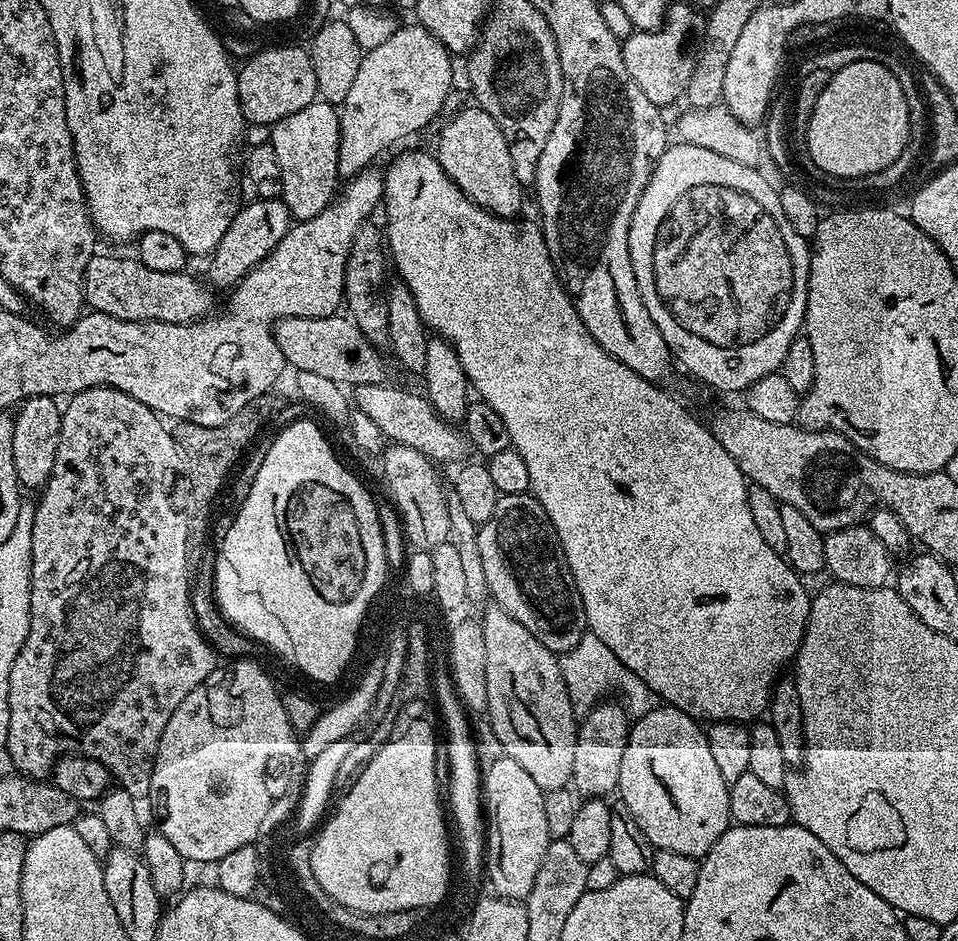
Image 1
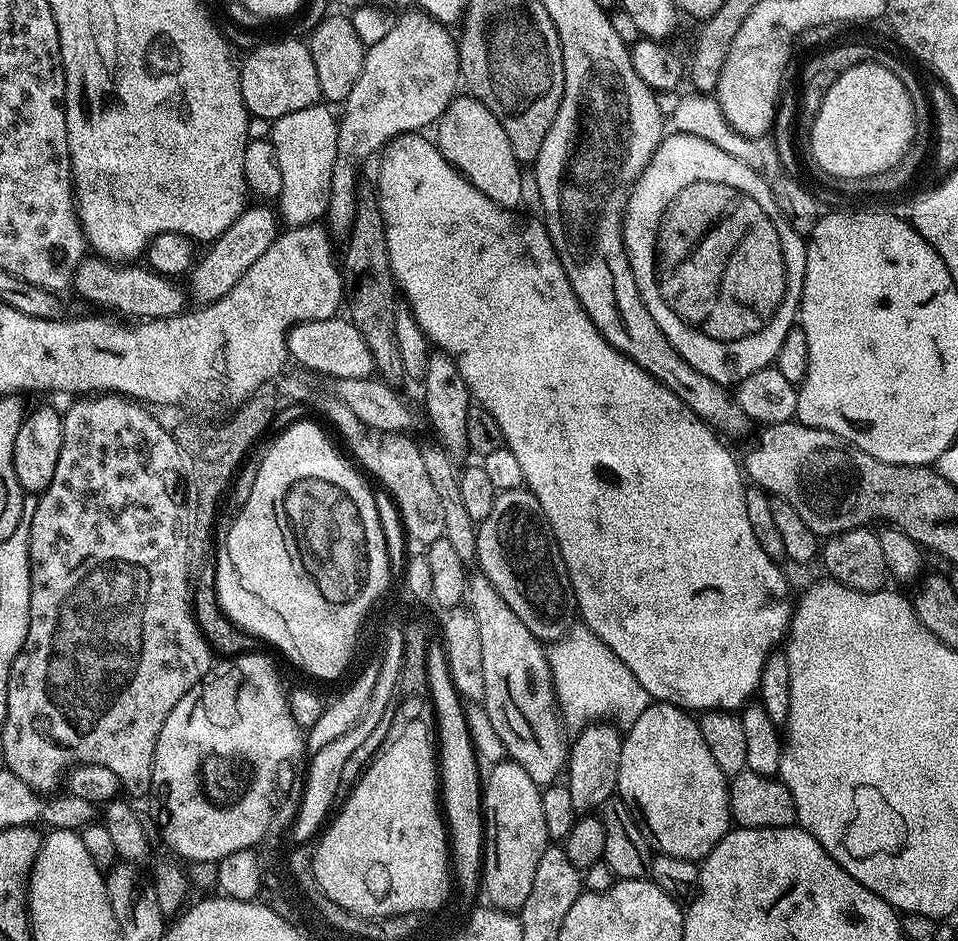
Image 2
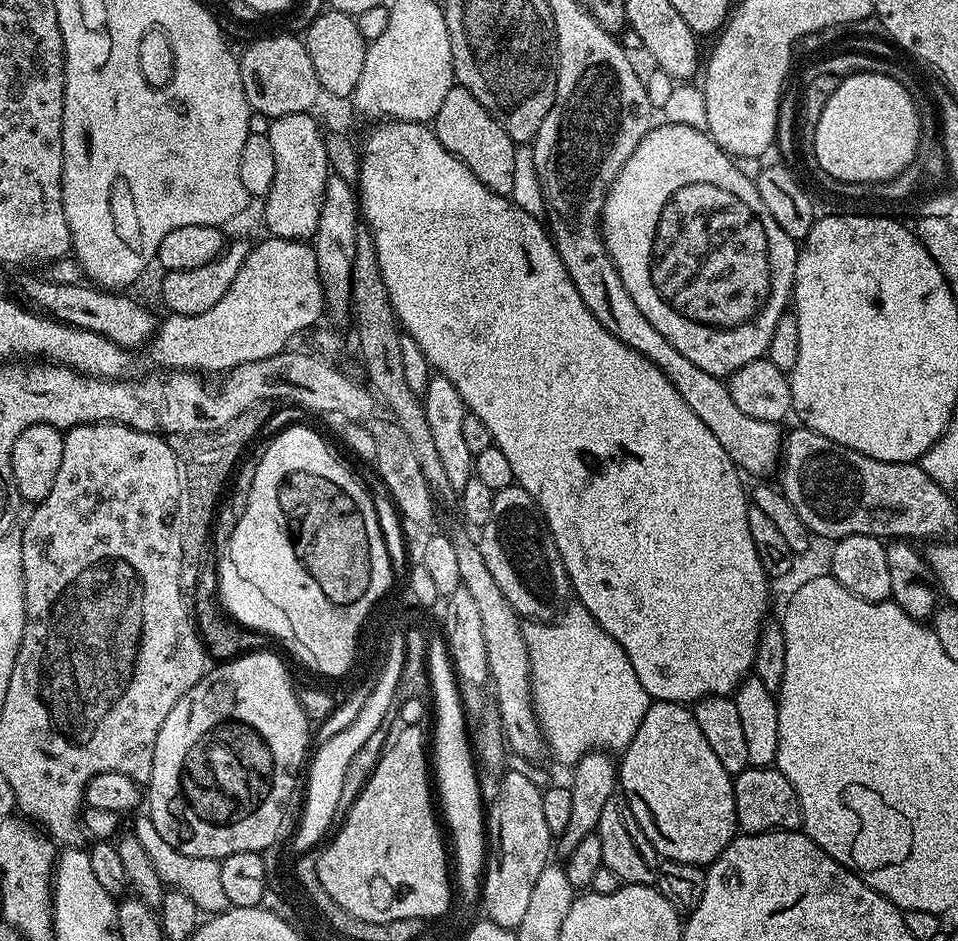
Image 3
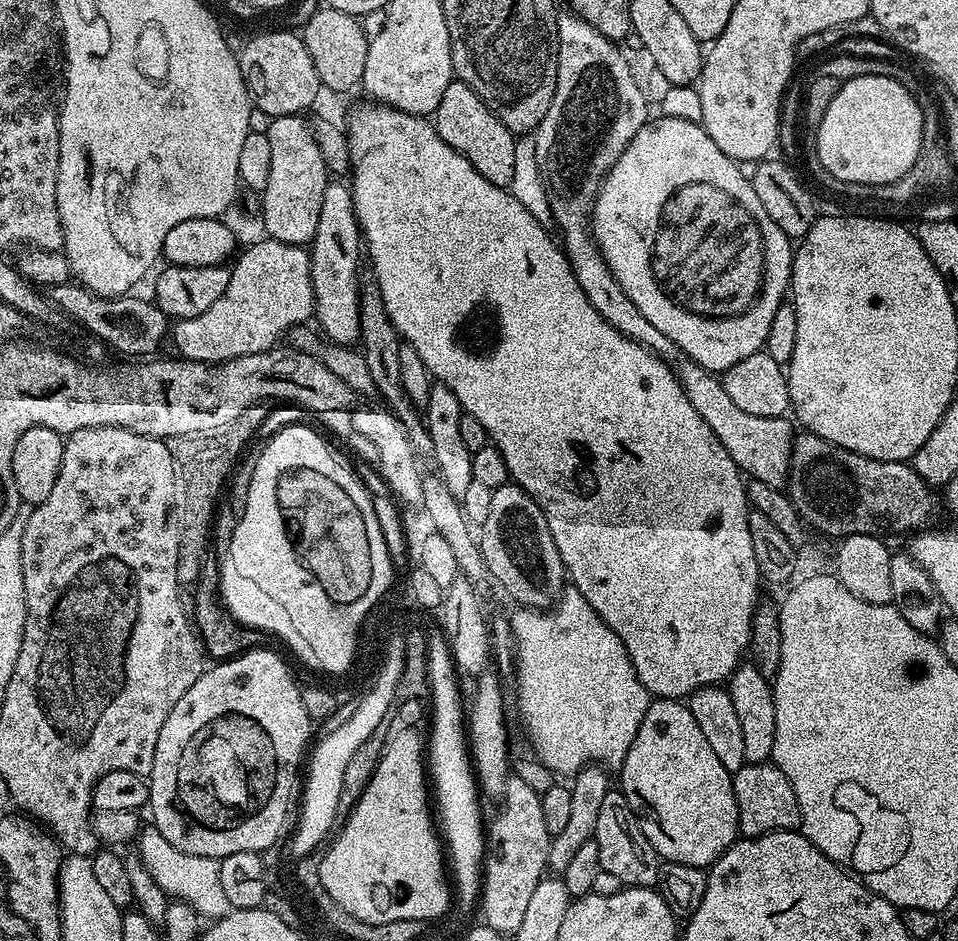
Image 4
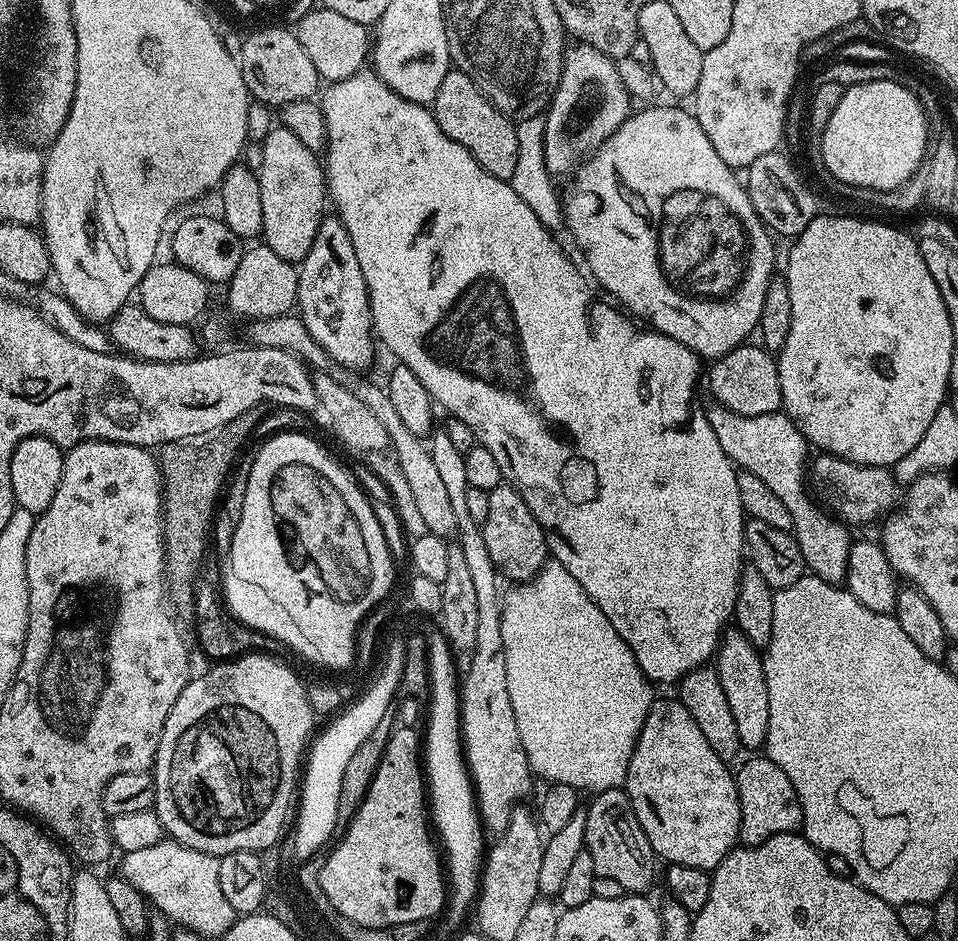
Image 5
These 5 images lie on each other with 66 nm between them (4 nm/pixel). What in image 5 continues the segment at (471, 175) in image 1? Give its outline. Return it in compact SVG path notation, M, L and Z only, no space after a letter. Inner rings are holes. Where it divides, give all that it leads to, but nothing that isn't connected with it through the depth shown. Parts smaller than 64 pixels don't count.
M450 70L442 84L438 86L438 94L431 105L438 126L442 126L442 134L470 150L470 154L486 170L486 174L494 174L494 178L509 181L514 174L514 166L518 161L518 134L516 124L484 97L482 90L474 86L474 82L464 72Z

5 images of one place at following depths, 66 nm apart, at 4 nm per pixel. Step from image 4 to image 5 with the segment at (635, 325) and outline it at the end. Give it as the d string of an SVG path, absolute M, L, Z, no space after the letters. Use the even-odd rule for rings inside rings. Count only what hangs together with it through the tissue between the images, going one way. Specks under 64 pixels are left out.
M576 42L573 45L573 48L571 45L564 53L564 69L560 75L556 93L552 96L552 102L546 109L545 164L552 178L571 177L585 159L596 149L601 148L618 130L618 126L622 126L622 122L628 120L634 108L634 100L616 69L617 61L589 44ZM712 406L707 413L718 443L737 469L758 474L758 478L762 478L762 482L766 482L766 486L770 486L770 490L782 498L786 510L790 510L791 533L802 550L807 571L828 584L843 585L848 574L848 559L852 557L854 536L848 533L851 532L849 525L837 520L814 499L806 483L810 476L810 445L795 422L783 411L743 416Z

